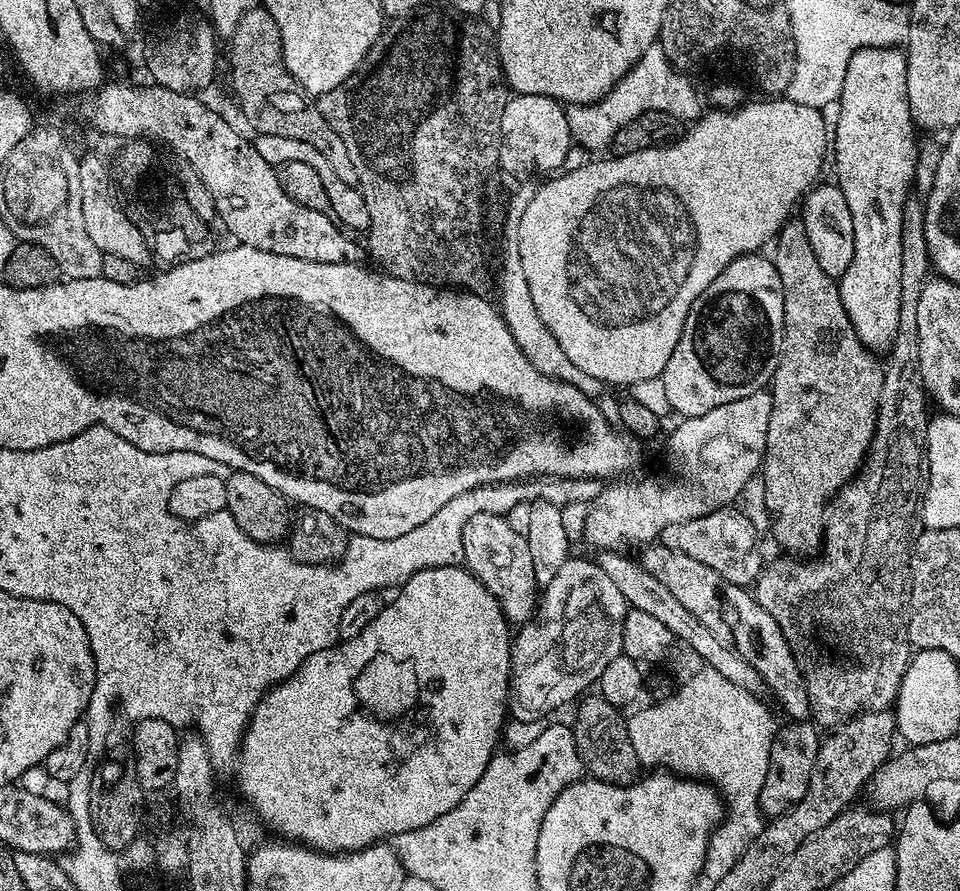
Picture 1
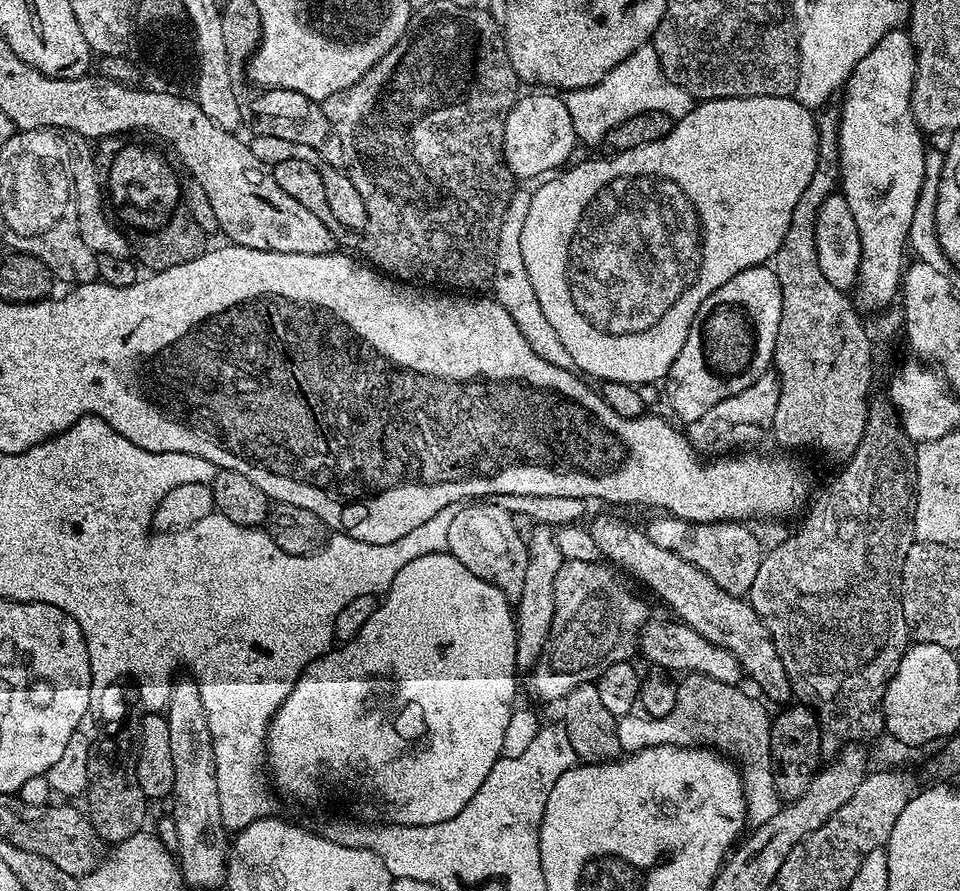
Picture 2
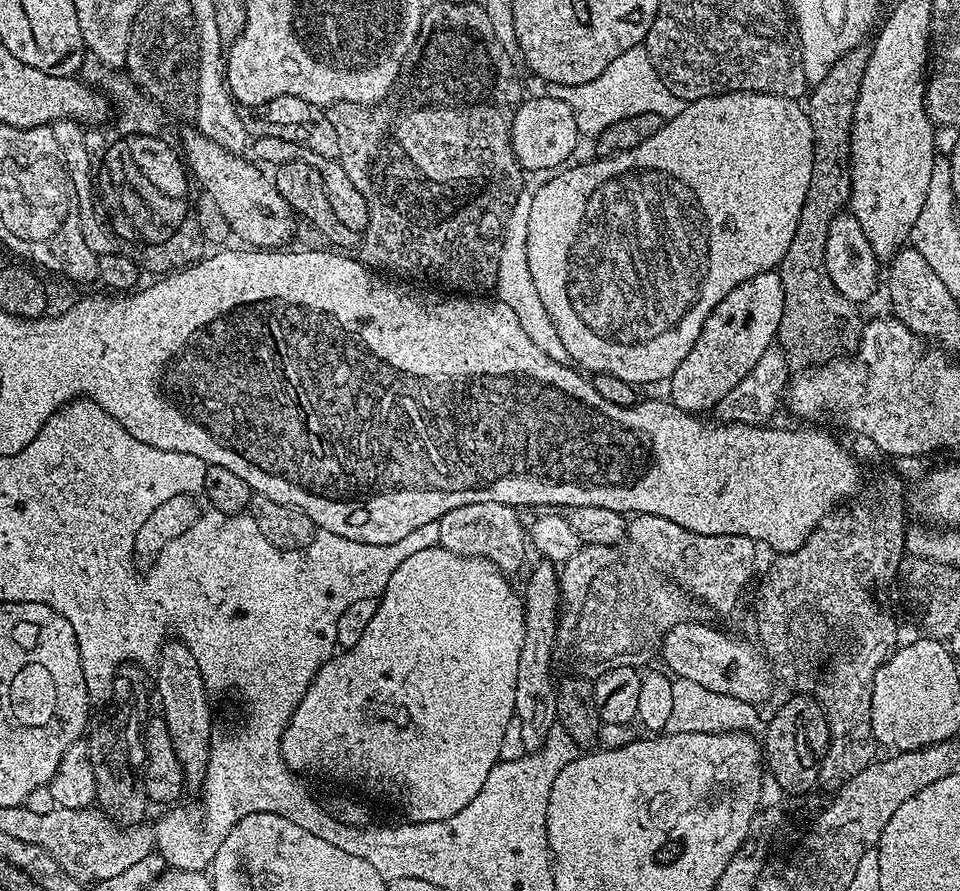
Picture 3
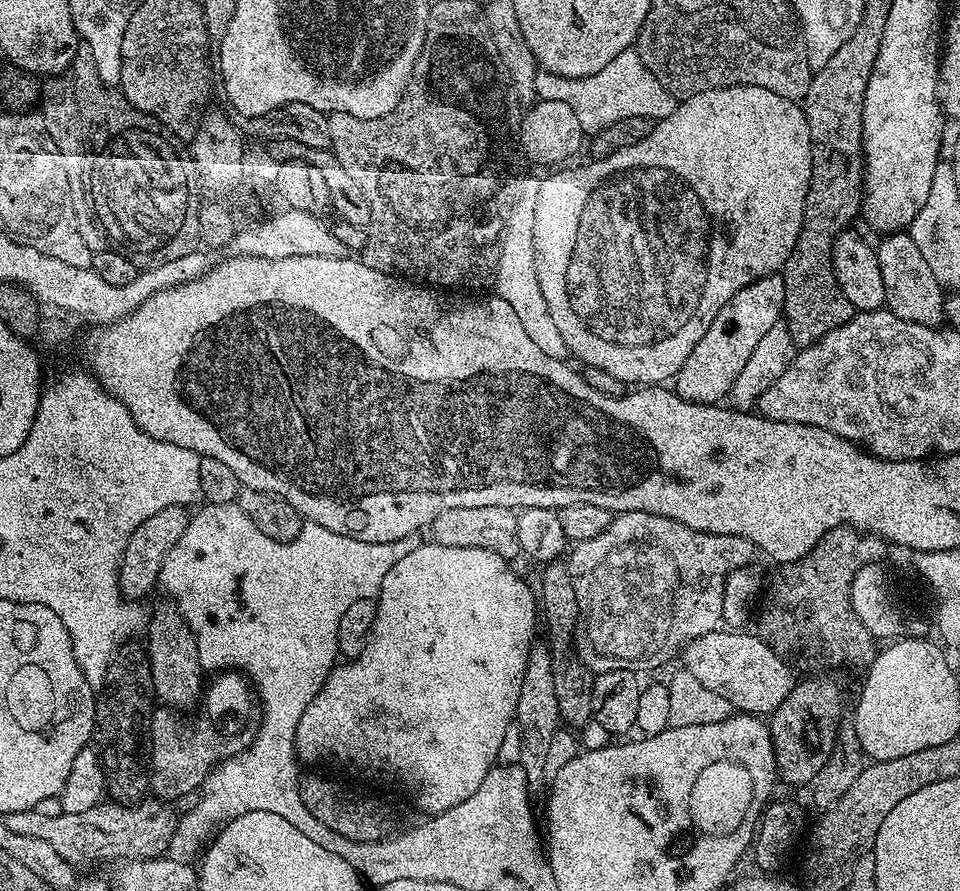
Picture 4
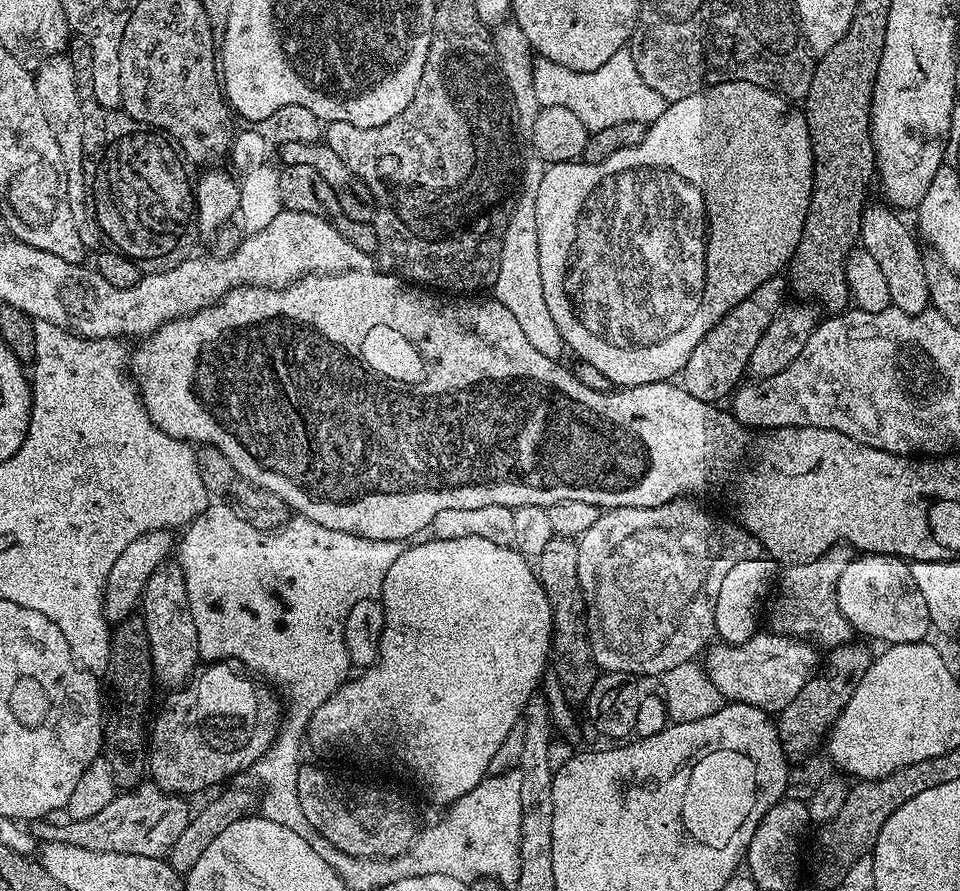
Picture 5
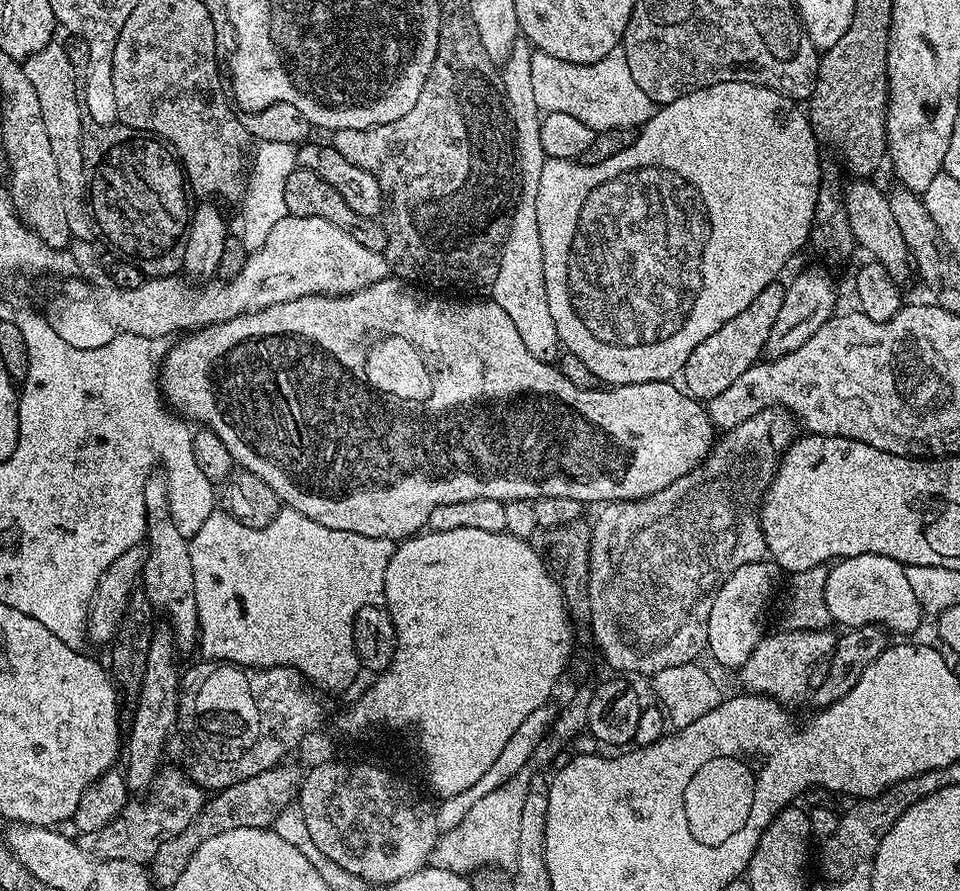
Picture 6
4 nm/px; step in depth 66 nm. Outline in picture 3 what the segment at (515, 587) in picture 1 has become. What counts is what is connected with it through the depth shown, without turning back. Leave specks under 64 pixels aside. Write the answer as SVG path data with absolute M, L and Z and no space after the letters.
M474 502L466 506L458 506L458 510L450 510L442 514L439 520L440 542L439 547L450 550L459 556L473 556L491 562L498 571L513 574L524 564L524 544L526 548L526 528L520 525L521 513L517 509L502 502Z

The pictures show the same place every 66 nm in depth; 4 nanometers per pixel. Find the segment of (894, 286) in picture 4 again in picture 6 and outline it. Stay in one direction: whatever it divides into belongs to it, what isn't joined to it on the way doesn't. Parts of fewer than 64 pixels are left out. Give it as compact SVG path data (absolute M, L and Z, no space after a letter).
M856 178L851 181L853 184L848 189L843 189L842 199L844 201L844 213L850 222L852 237L857 245L869 252L875 263L881 264L898 282L904 282L910 274L910 257L906 238L902 238L902 230L898 230L898 222L894 222L894 214L890 211L888 192L880 189L878 185L871 184L873 181L868 178Z

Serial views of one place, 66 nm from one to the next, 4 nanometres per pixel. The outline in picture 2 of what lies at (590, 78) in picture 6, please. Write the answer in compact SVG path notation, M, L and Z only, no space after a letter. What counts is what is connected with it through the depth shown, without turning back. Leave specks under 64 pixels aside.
M651 43L634 50L630 58L610 70L610 74L606 74L594 86L567 89L562 99L566 110L570 110L570 122L574 122L577 141L581 145L596 146L603 145L606 134L610 134L614 126L622 126L626 118L634 118L634 114L658 110L667 116L679 118L694 107L694 97L682 86L674 86L674 82L666 78Z

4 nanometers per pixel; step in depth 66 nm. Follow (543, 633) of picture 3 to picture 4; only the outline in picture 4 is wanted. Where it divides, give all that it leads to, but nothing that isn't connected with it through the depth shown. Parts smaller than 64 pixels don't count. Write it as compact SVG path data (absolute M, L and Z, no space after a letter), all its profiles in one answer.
M533 643L530 654L528 655L528 665L526 674L522 678L522 690L518 694L518 706L516 707L515 722L521 734L521 756L519 765L524 769L529 785L536 786L546 780L544 767L546 758L550 758L550 742L556 732L561 731L562 721L558 710L558 698L554 698L554 674L552 673L552 649L547 643Z

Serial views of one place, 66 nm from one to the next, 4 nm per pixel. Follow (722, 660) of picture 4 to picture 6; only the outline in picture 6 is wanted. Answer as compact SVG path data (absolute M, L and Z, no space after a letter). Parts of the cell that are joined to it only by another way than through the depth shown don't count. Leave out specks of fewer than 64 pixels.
M793 628L783 631L776 632L773 636L771 634L761 636L748 661L738 669L738 676L748 691L745 693L769 696L779 704L793 706L792 704L798 703L803 696L805 699L809 695L810 685L813 683L812 671L815 670L816 664L823 665L831 657L832 651L836 649L838 636L828 628L818 630Z

